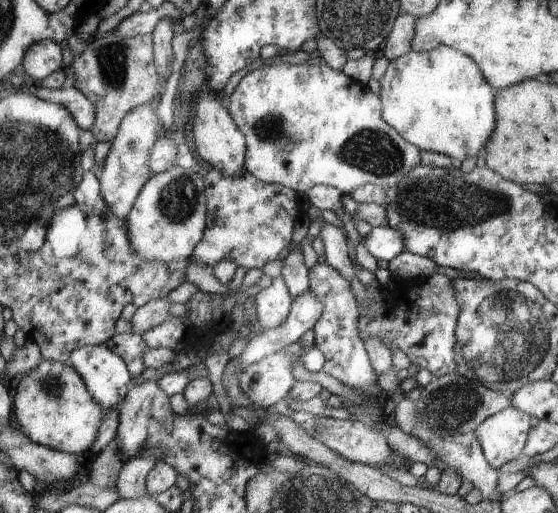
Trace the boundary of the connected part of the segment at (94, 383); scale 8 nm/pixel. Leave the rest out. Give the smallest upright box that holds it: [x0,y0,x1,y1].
[66,344,132,411]

